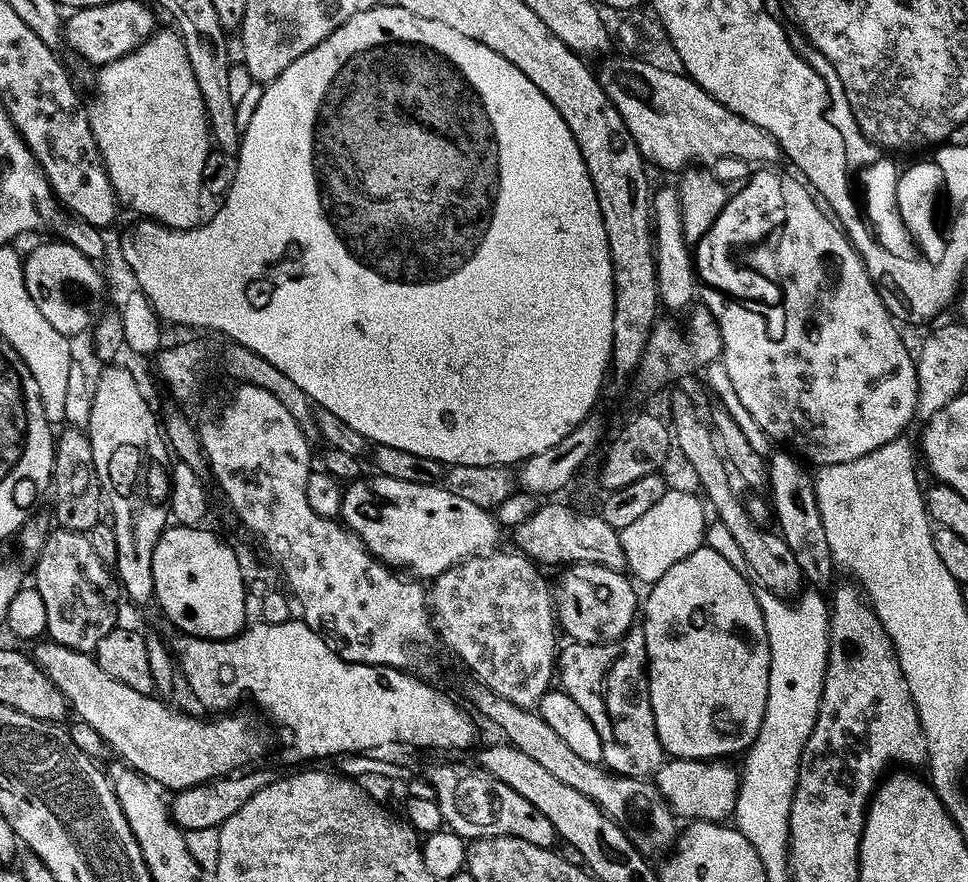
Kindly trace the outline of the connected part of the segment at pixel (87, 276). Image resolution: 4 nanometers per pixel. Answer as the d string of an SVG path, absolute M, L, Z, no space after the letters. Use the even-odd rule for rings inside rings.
M55 243L40 244L29 256L23 257L24 285L46 322L63 336L75 338L79 332L87 333L93 327L94 317L101 311L100 303L104 300L104 280L96 269L99 267L85 254L68 243Z

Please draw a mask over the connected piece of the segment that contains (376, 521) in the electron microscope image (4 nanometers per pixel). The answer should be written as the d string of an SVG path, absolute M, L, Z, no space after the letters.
M379 474L367 476L351 481L343 489L339 515L347 528L358 534L358 538L368 547L369 552L393 569L409 568L413 577L434 578L446 571L451 564L457 564L459 560L465 560L468 556L483 556L499 545L496 543L500 540L502 528L489 509L450 494L439 483L398 482L398 478Z

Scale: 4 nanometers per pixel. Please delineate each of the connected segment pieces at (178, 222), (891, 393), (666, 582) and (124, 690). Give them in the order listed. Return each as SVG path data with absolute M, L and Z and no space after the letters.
M156 30L148 39L142 41L138 47L133 49L132 52L101 67L95 74L97 74L96 92L100 97L93 102L92 108L90 104L90 107L87 109L88 121L96 139L96 147L101 152L101 158L104 159L109 180L113 184L119 203L124 206L129 204L137 212L137 217L151 218L166 228L178 228L181 230L196 228L202 220L202 215L200 216L200 196L202 197L200 183L202 182L204 163L210 151L210 131L208 114L206 109L204 109L202 94L198 90L198 83L194 80L194 73L190 66L190 60L187 57L186 46L183 44L182 36L176 30L171 30L171 32Z
M784 172L780 180L784 180L784 200L780 200L780 208L726 208L725 236L721 240L710 241L705 248L695 249L694 267L695 275L698 277L698 300L703 307L710 310L710 314L714 314L720 327L724 347L722 362L726 366L726 374L730 374L730 382L734 386L734 394L738 394L738 402L742 402L750 418L758 422L758 426L768 435L769 441L785 440L789 444L785 445L799 453L809 465L823 466L850 462L897 439L903 433L900 431L914 420L918 390L916 361L913 353L908 353L908 348L904 345L904 340L900 337L900 332L896 329L883 298L880 297L881 289L869 276L863 260L856 253L851 240L845 236L843 228L819 203L808 204L814 200L814 196L801 179Z
M702 546L694 550L686 558L674 562L662 578L647 589L648 601L642 604L642 627L646 638L646 650L648 662L646 671L648 674L648 693L650 694L650 706L654 710L654 722L658 730L660 745L664 747L669 757L677 760L713 760L715 758L732 758L735 752L743 753L752 747L766 714L766 698L768 697L768 683L770 682L770 646L766 638L766 626L760 613L760 600L752 593L748 585L749 577L743 571L732 565L733 561L727 556L718 554L713 548Z
M40 642L36 645L38 646L36 652L34 651L34 659L37 666L50 677L54 686L67 700L71 711L76 711L75 715L79 719L89 723L109 749L116 748L124 764L161 789L179 790L206 783L216 777L227 777L251 765L251 760L264 748L264 740L260 737L259 730L244 716L220 714L217 715L220 716L217 720L199 720L196 716L187 716L186 713L179 712L176 706L155 695L130 690L130 686L110 678L110 674L98 667L95 659L87 652L75 652L66 646L51 642Z

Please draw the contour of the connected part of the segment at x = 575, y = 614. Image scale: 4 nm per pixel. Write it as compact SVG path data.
M573 563L565 567L560 576L560 585L554 588L554 611L559 627L569 636L569 641L578 644L606 644L628 635L638 616L638 600L632 589L633 581L624 572L615 572L601 564Z

